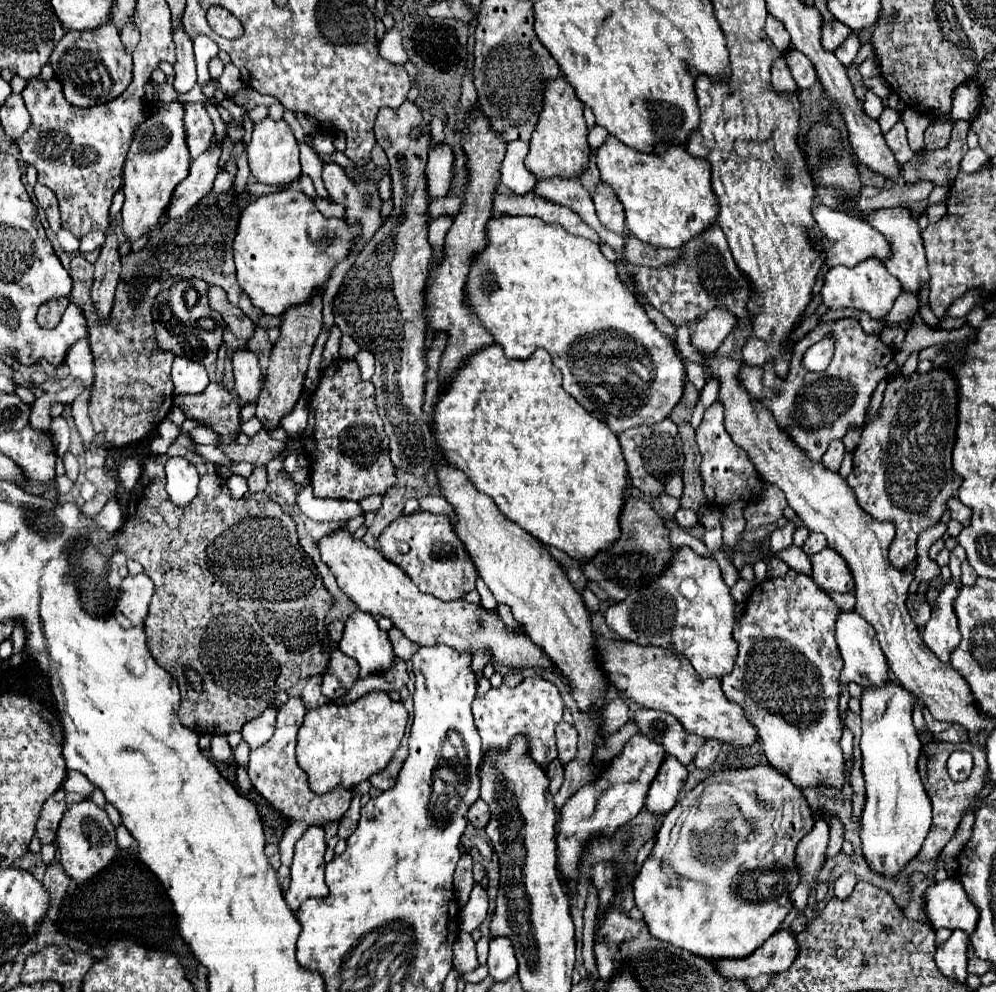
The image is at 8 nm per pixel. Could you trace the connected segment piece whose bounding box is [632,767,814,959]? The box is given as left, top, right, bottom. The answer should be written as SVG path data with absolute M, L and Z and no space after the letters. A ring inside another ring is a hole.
M762 767L760 773L752 773L746 781L766 811L782 813L782 831L768 841L768 853L762 855L758 867L744 867L742 873L734 873L726 883L708 877L688 877L688 873L678 871L662 871L662 865L652 865L650 853L632 881L634 903L644 913L650 935L704 959L744 959L778 929L790 913L788 895L798 885L794 865L796 843L814 825L802 791L782 773L772 767Z

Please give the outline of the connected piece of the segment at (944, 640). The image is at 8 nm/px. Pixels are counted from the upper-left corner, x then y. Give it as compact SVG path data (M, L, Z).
M958 545L950 551L950 571L952 581L946 583L940 591L940 597L936 601L936 607L932 609L932 617L926 623L924 629L924 643L928 649L946 663L948 655L958 647L960 643L960 631L958 631L958 619L954 613L954 599L960 593L962 581L960 581L960 565L966 561L966 551Z

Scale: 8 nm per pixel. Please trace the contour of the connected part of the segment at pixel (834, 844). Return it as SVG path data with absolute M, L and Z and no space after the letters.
M836 815L830 817L828 825L830 825L830 845L828 845L826 853L828 853L828 857L832 857L832 855L840 853L840 849L842 849L842 844L844 843L844 825L840 823L840 819Z

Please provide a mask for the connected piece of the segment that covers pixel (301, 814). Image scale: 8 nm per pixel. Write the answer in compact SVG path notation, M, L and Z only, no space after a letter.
M290 697L284 705L280 705L278 711L278 725L270 741L260 745L258 749L250 751L250 763L248 763L248 775L254 785L254 789L266 797L266 801L290 817L290 827L286 829L282 841L280 841L280 861L282 865L292 865L292 849L296 841L304 835L304 831L310 825L325 825L328 821L339 821L340 817L348 811L352 793L348 789L334 789L334 793L316 795L306 779L306 773L296 763L294 747L296 747L296 733L302 725L302 719L306 715L304 703L298 697Z

